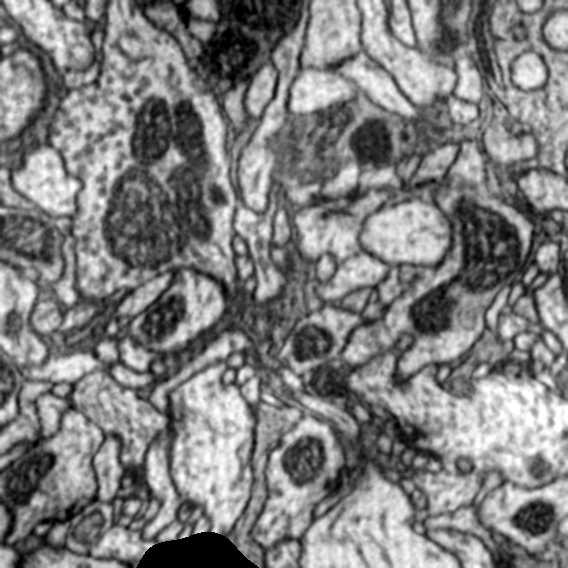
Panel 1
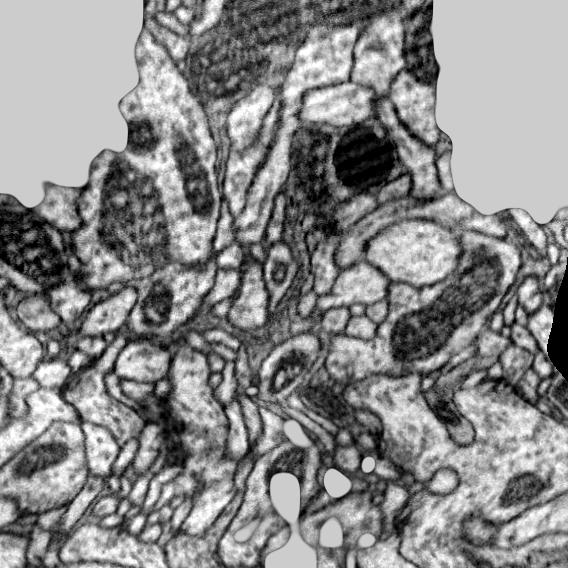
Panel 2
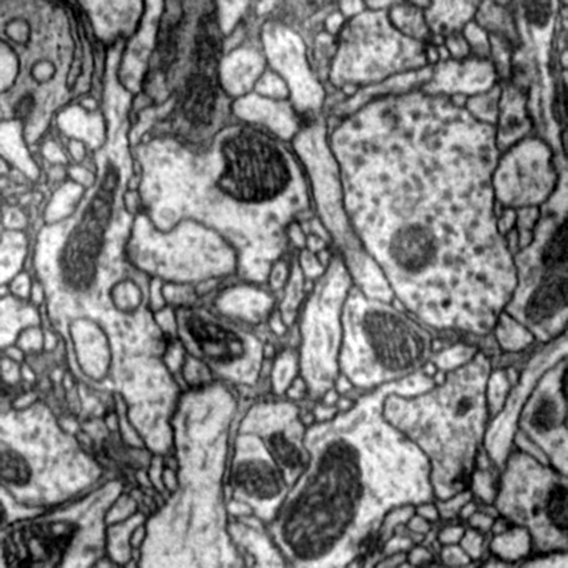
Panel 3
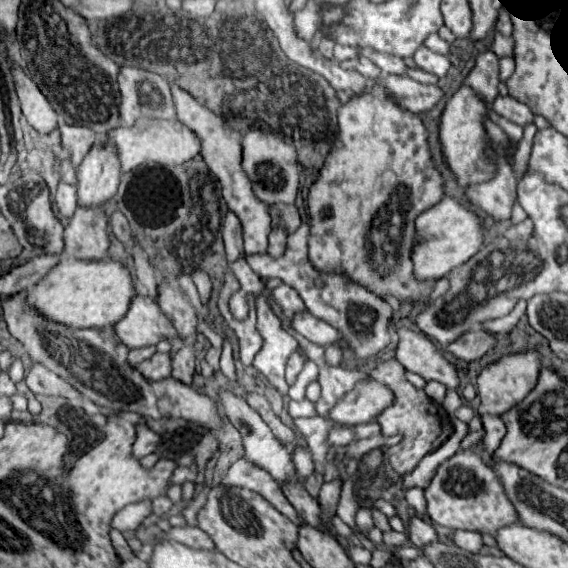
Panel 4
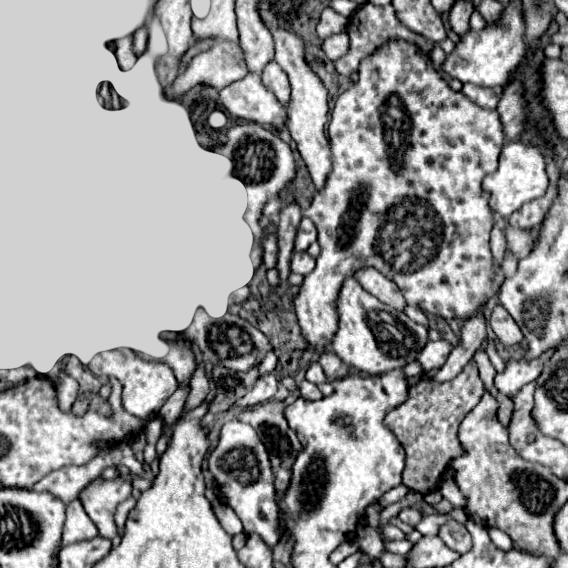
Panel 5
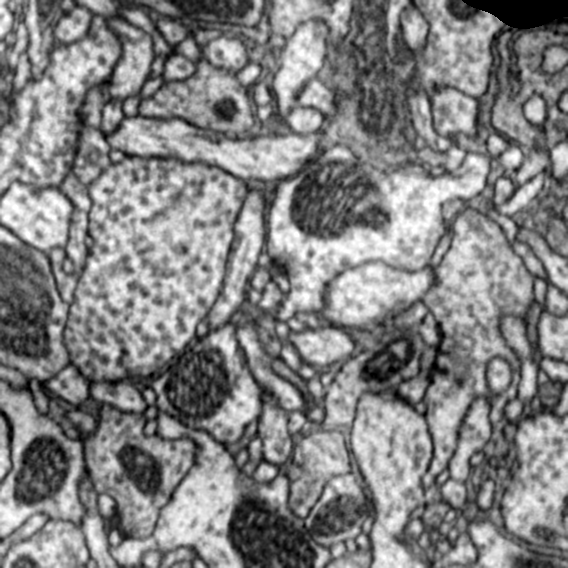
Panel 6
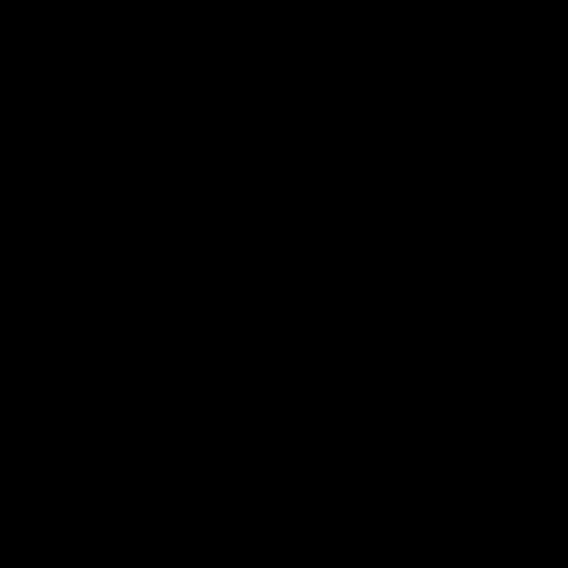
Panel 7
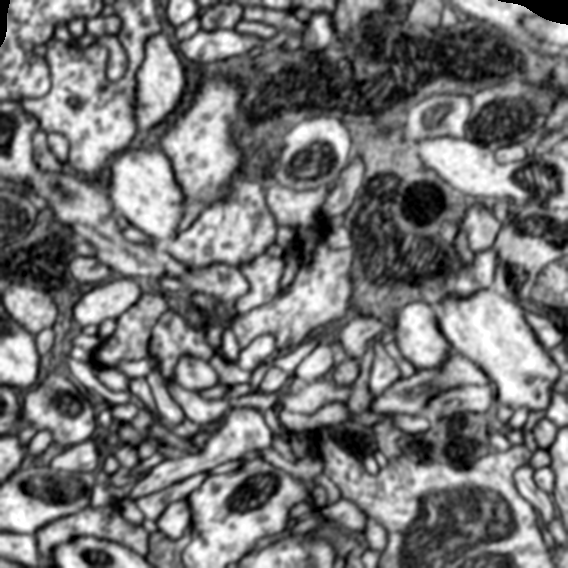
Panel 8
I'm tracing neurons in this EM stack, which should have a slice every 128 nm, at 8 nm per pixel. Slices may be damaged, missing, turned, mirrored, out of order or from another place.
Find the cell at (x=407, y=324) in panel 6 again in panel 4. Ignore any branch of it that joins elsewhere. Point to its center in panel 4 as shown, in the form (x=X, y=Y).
(x=182, y=364)

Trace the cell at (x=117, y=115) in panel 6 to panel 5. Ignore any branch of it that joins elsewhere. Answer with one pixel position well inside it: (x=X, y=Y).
(x=458, y=16)

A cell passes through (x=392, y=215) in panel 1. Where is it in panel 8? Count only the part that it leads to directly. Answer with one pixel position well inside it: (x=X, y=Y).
(x=492, y=331)

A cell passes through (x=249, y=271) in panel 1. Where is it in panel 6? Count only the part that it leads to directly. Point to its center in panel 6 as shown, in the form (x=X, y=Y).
(x=271, y=299)

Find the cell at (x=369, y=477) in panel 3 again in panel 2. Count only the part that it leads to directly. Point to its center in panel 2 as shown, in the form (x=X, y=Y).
(x=196, y=424)

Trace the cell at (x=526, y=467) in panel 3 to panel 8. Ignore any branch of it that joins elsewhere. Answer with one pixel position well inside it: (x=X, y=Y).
(x=56, y=406)

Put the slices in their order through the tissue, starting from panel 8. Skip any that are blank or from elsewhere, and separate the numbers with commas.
8, 4, 2, 1, 5, 3, 6

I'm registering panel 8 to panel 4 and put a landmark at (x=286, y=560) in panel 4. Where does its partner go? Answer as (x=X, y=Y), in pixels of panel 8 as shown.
(x=207, y=522)

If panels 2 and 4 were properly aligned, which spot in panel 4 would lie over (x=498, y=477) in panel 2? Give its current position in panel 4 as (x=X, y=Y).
(x=25, y=517)

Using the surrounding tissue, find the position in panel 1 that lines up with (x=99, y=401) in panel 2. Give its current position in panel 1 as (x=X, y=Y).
(x=120, y=398)

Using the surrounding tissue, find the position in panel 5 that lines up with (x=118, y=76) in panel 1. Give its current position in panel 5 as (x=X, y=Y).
(x=427, y=83)

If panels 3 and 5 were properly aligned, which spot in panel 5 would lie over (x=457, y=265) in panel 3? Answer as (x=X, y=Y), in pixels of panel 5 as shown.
(x=454, y=260)

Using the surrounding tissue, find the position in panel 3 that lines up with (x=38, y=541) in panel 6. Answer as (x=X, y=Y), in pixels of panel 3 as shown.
(x=554, y=492)

